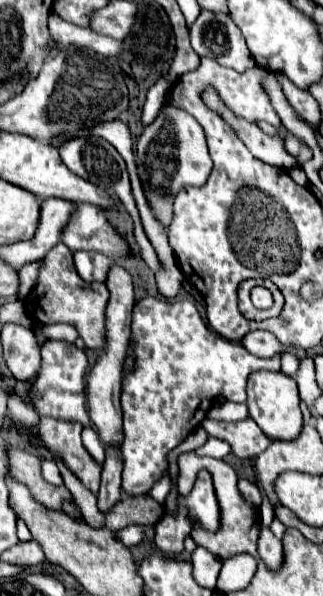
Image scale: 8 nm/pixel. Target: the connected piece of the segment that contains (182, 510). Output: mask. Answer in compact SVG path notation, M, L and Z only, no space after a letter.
M200 470L198 478L194 482L194 488L188 496L178 496L176 500L176 512L164 512L164 516L158 520L156 528L156 546L164 556L178 556L184 552L184 540L192 536L192 530L196 526L202 526L206 532L216 532L220 528L220 504L214 492L212 474L208 470Z

